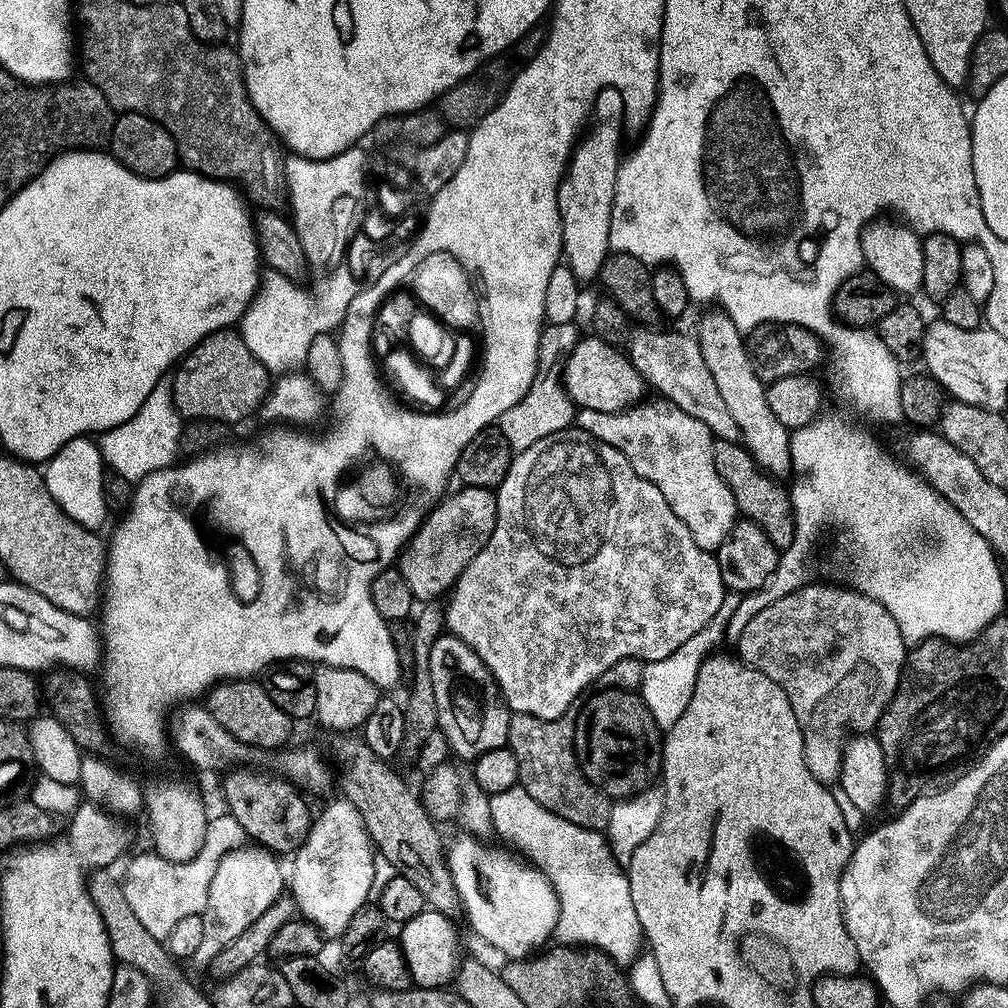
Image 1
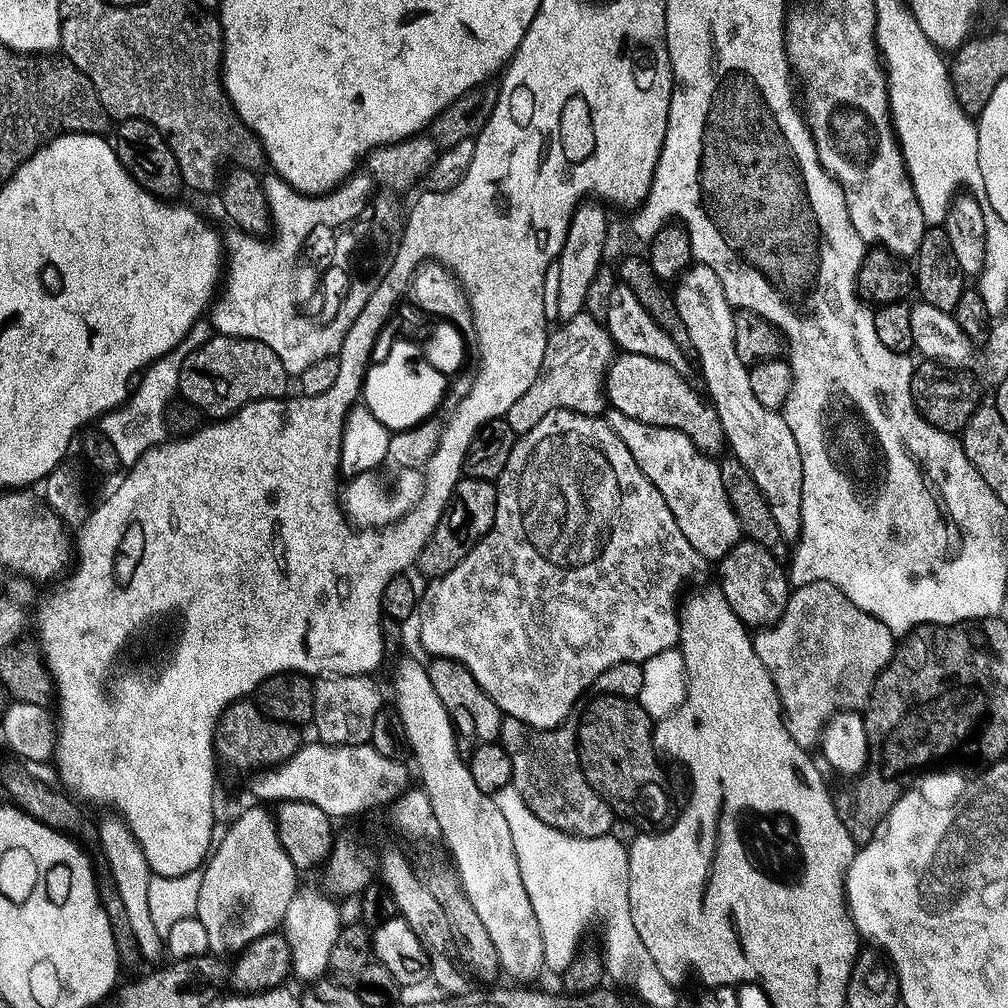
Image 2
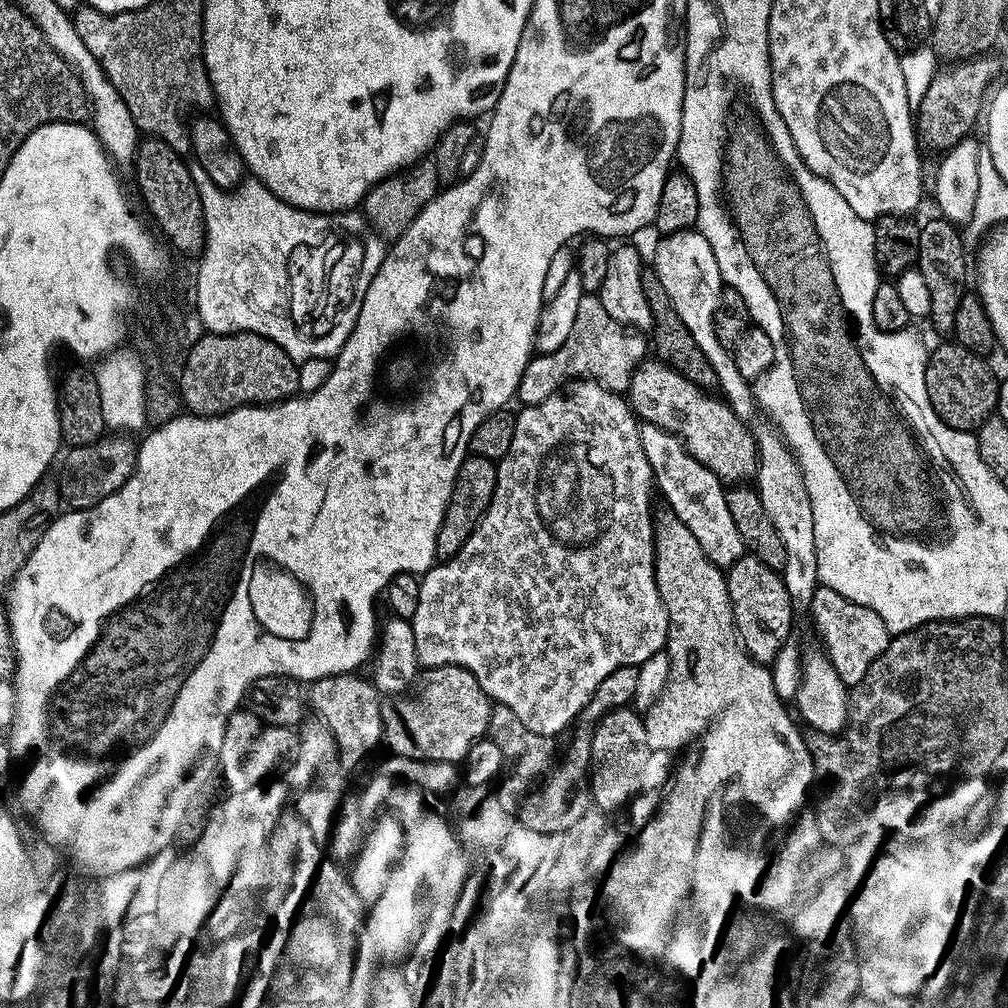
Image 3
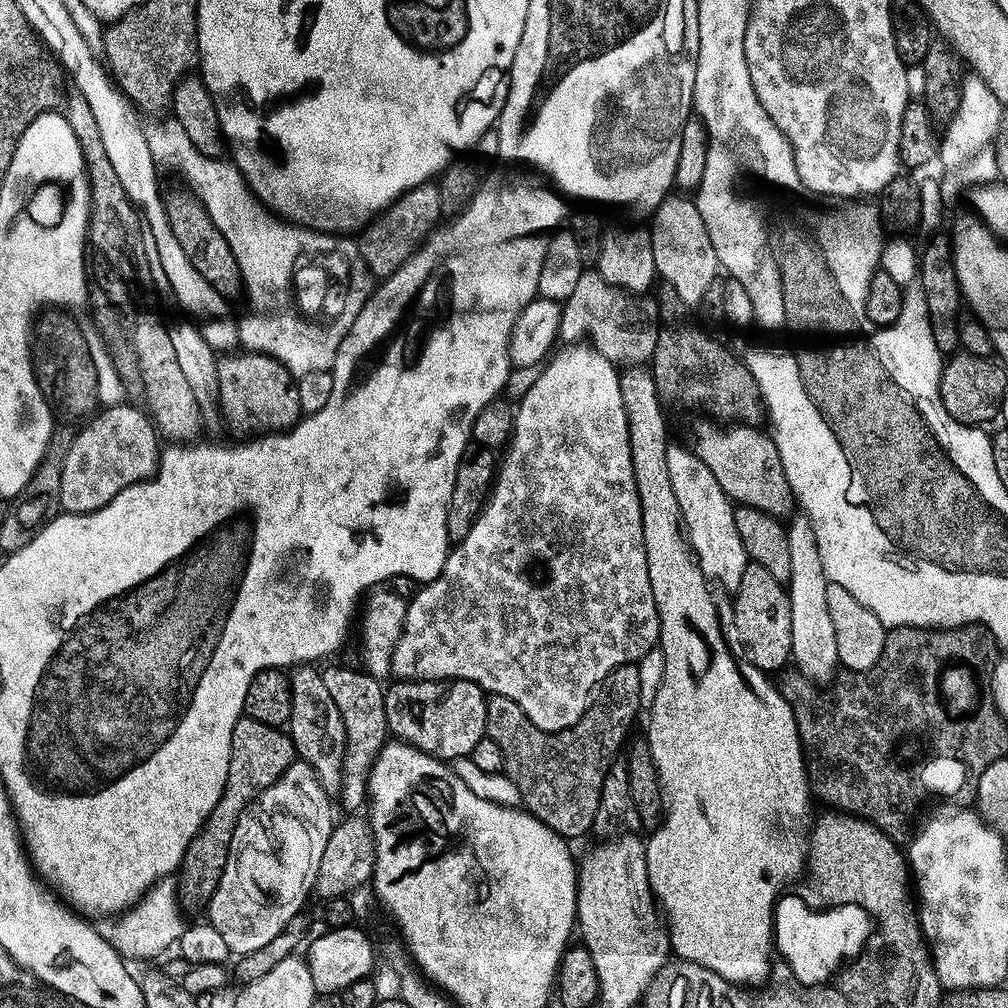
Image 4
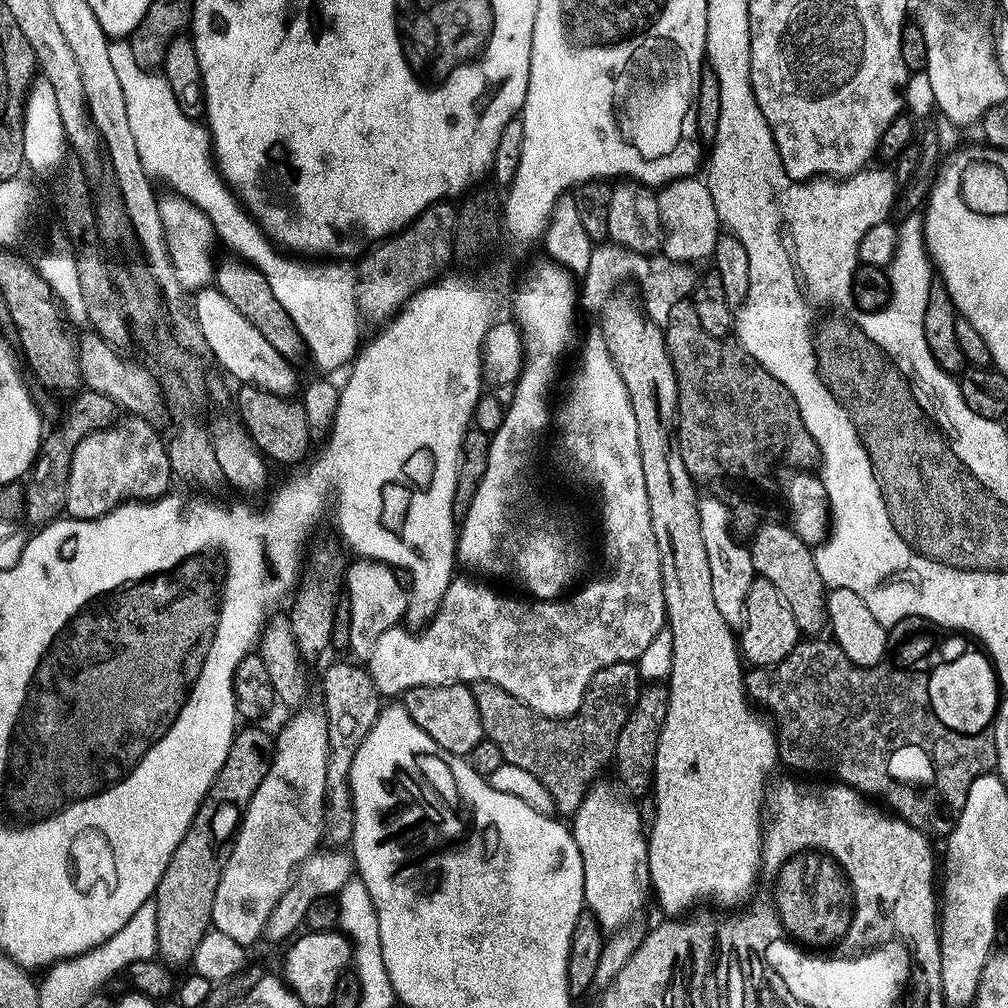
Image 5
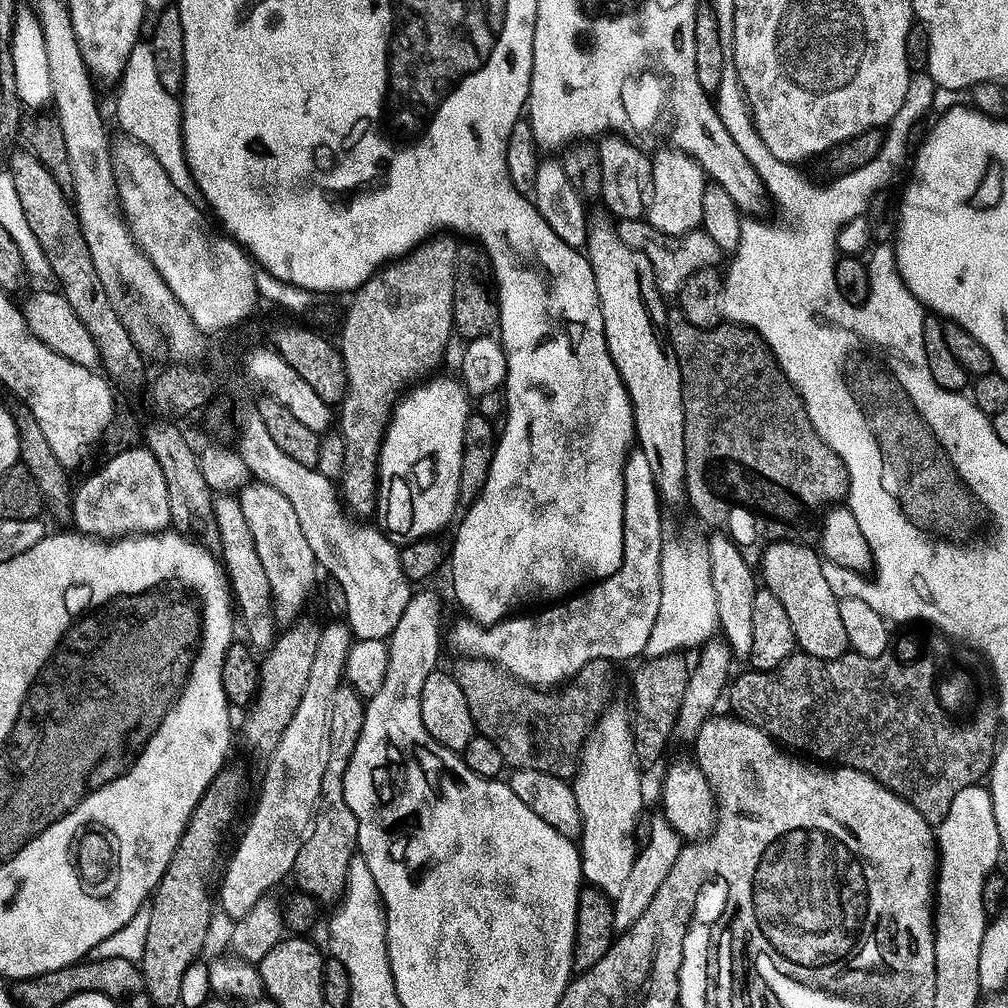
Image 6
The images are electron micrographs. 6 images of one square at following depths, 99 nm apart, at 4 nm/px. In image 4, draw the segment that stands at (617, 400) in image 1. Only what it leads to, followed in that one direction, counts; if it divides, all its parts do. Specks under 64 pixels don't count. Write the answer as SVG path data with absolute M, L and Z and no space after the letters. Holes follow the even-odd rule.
M708 418L700 420L702 421L696 423L692 430L692 451L706 464L710 474L718 478L718 486L722 486L728 499L740 506L747 505L760 512L769 512L777 518L787 517L793 511L791 508L792 504L794 508L794 497L777 444L771 435L753 425L723 426Z

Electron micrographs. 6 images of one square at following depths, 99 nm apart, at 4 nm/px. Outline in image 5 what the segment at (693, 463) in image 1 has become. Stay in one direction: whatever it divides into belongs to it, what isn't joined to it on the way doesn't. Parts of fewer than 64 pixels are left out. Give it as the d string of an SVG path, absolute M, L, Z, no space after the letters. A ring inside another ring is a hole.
M708 494L705 497L697 503L696 510L698 530L702 530L702 546L706 546L706 562L710 562L710 590L714 590L714 606L718 606L718 614L726 618L733 630L738 630L744 624L746 594L753 580L757 579L752 553L749 545L741 542L733 532L728 507L716 496Z

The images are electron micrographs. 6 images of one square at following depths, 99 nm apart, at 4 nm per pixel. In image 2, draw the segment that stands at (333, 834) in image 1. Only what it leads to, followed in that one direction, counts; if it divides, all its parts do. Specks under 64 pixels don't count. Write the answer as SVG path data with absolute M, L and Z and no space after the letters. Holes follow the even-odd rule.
M301 887L293 896L282 921L282 934L287 938L292 955L291 975L303 982L321 979L327 973L330 950L342 927L337 901L327 896L319 887Z

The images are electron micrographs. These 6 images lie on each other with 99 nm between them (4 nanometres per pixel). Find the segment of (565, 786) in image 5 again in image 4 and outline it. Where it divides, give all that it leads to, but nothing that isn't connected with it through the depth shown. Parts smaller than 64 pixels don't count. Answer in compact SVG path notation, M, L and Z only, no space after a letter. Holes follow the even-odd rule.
M639 663L623 664L609 674L602 685L604 697L597 699L582 714L582 718L574 726L563 728L557 732L538 730L526 718L522 706L505 696L488 696L486 706L486 734L502 750L505 776L516 783L522 797L522 804L532 815L537 816L550 830L559 833L565 838L572 836L589 835L592 832L592 823L598 814L602 782L606 774L612 771L614 758L620 752L624 739L628 736L628 727L636 720L636 715L642 711L640 695L642 685L638 678Z

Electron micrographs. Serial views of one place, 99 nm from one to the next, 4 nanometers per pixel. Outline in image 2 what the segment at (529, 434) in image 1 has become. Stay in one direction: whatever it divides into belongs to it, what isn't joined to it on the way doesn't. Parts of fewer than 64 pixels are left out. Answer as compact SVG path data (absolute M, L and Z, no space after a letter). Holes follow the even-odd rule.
M585 311L579 312L568 321L563 321L559 326L557 332L555 329L549 333L546 351L534 382L531 383L529 390L526 390L504 415L504 418L518 436L529 432L546 414L552 413L556 409L572 409L576 413L586 414L587 416L603 415L607 409L605 375L614 359L614 345L610 333L601 321L594 319L592 315Z

